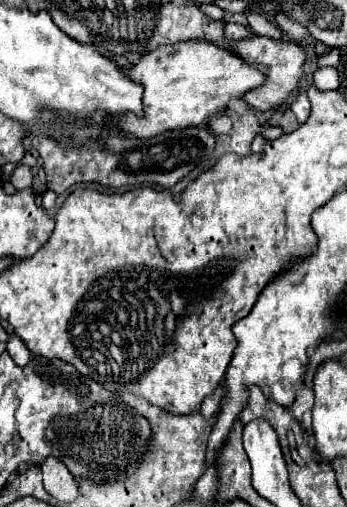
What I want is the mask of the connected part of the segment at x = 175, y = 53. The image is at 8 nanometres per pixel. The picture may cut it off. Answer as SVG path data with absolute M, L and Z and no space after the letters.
M205 40L161 46L141 56L141 60L129 70L129 76L145 86L145 116L141 120L137 120L137 116L129 116L129 120L125 120L125 132L137 138L149 138L177 128L205 126L211 118L223 114L233 98L241 98L251 88L265 84L265 74L261 70L249 66L235 52Z

